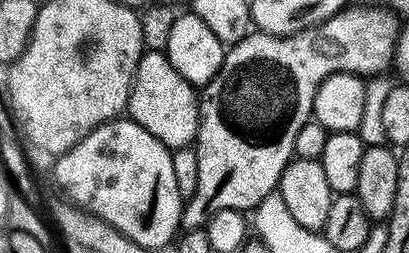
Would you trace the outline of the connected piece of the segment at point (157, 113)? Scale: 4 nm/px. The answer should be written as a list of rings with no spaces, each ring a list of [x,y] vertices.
[[[144,51],[131,83],[125,112],[130,119],[149,130],[157,142],[172,150],[194,145],[195,137],[199,134],[199,96],[196,85],[177,74],[166,52]]]

